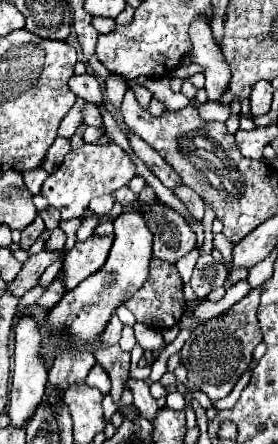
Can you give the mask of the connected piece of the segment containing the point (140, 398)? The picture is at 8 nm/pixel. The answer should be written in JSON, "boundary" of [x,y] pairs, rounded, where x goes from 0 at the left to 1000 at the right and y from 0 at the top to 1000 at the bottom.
{"boundary":[[[460,851],[453,869],[460,869],[460,874],[475,878],[475,887],[482,887],[482,914],[496,919],[504,937],[518,937],[525,946],[554,950],[554,932],[568,928],[568,910],[561,910],[561,901],[554,901],[547,887],[540,887],[532,865],[511,860],[511,856],[475,856],[475,851]]]}

